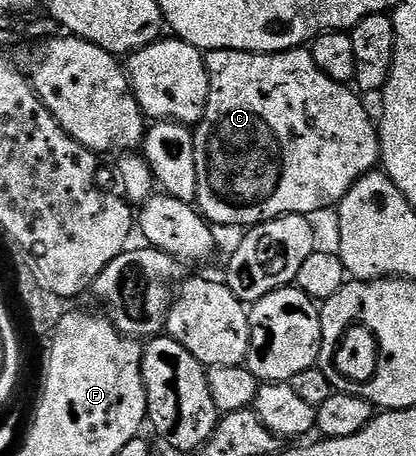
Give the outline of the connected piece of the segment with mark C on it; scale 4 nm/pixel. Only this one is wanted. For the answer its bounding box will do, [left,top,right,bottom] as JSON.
[193,49,381,229]

